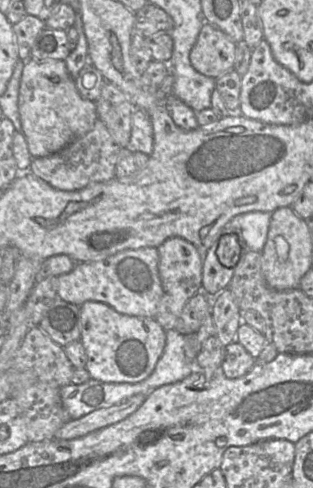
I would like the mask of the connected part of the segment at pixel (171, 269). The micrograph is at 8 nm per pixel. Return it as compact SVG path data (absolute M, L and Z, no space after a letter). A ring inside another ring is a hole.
M172 237L157 247L159 255L158 271L162 285L155 320L165 331L175 329L177 320L185 304L196 293L202 291L202 257L196 247L180 238Z

